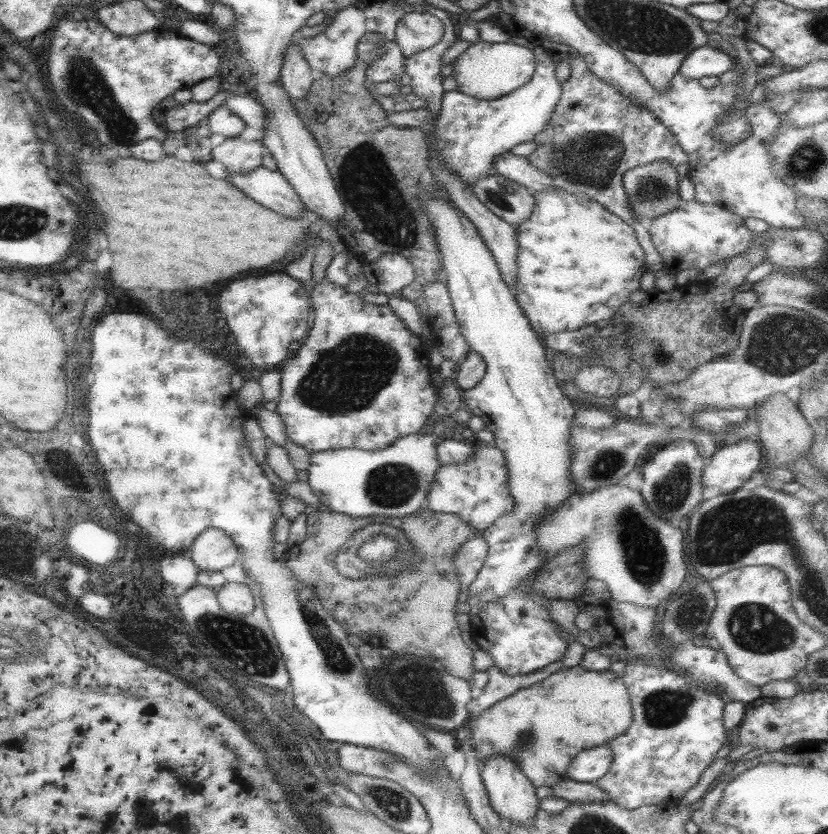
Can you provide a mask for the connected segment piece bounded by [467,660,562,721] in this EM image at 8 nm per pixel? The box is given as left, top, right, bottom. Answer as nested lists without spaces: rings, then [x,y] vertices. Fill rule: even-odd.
[[[561,660],[549,663],[547,666],[535,670],[535,672],[523,674],[523,676],[505,676],[505,674],[501,674],[495,667],[487,668],[487,682],[485,682],[485,686],[481,689],[481,694],[475,699],[477,710],[468,714],[467,721],[475,719],[481,711],[499,702],[499,700],[507,697],[507,695],[513,694],[513,692],[523,687],[531,686],[561,669]]]

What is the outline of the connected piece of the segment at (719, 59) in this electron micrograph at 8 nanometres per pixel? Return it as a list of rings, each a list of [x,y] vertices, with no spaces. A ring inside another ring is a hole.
[[[707,45],[695,48],[689,53],[678,73],[686,79],[699,79],[702,76],[721,76],[725,71],[734,67],[734,62],[729,55],[718,49],[713,49]]]

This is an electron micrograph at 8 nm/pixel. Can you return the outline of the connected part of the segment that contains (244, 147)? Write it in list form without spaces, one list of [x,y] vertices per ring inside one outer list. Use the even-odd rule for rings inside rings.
[[[240,137],[225,138],[219,146],[210,150],[211,159],[221,162],[225,169],[233,173],[247,173],[261,164],[265,152],[260,140],[246,142]]]

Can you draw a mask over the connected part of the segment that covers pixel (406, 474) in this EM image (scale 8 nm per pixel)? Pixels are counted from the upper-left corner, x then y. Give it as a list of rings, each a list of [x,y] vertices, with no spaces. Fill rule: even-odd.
[[[417,433],[399,436],[389,446],[379,448],[379,450],[359,450],[349,447],[309,452],[309,466],[305,468],[307,470],[306,484],[319,499],[320,504],[324,504],[337,514],[345,514],[355,519],[366,516],[401,518],[423,508],[423,500],[440,466],[435,446],[433,436]]]

